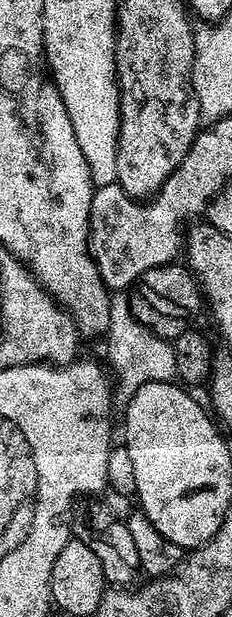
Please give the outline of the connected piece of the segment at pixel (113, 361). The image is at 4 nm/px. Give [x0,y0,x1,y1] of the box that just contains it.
[106,304,177,403]

